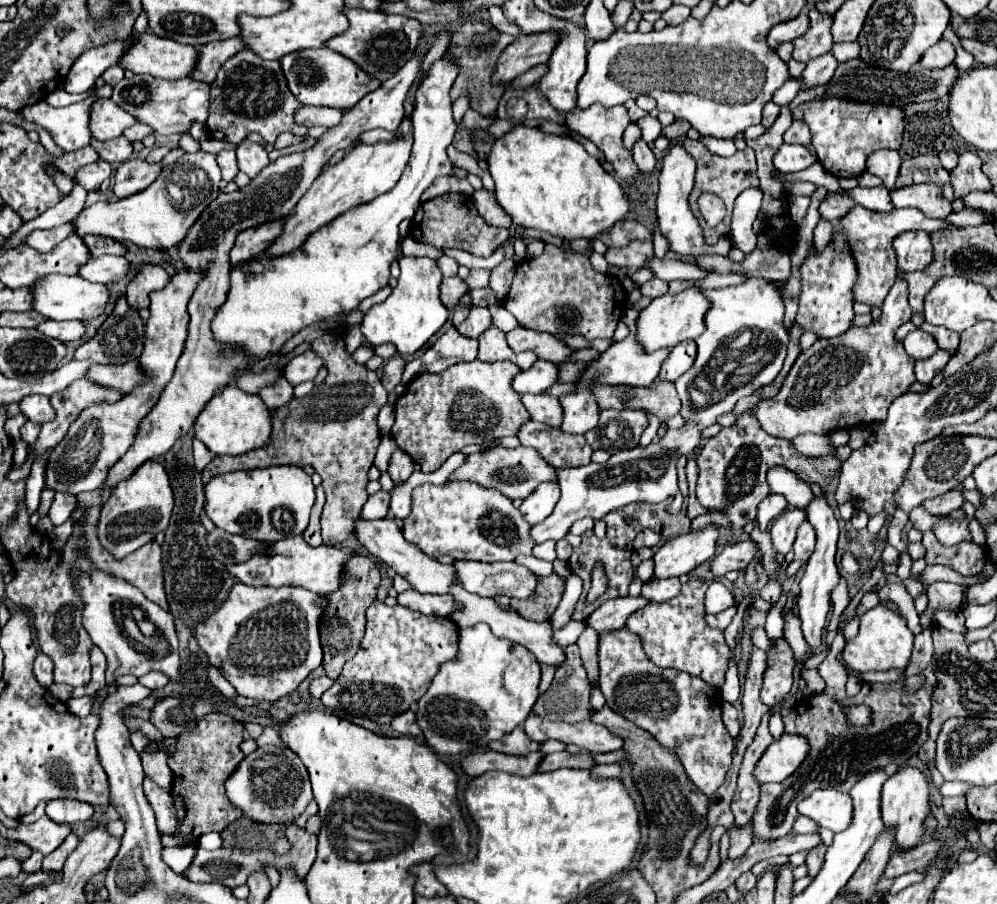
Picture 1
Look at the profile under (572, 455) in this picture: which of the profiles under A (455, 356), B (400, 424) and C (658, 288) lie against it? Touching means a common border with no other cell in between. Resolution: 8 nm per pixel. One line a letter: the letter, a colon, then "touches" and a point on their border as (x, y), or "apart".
A: apart
B: touches (521, 425)
C: apart

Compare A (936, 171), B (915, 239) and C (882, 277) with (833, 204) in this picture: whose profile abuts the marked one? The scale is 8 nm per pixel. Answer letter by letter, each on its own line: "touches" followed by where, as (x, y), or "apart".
A: apart
B: apart
C: touches (846, 214)

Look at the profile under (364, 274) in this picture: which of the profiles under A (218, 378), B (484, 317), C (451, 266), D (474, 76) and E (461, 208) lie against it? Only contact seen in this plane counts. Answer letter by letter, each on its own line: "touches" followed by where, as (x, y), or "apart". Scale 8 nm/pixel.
A: touches (212, 321)
B: apart
C: apart
D: touches (457, 75)
E: touches (416, 210)

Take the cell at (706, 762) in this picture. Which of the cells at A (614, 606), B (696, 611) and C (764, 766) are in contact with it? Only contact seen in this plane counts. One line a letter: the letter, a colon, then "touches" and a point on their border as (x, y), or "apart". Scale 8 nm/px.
A: touches (611, 631)
B: touches (668, 667)
C: apart

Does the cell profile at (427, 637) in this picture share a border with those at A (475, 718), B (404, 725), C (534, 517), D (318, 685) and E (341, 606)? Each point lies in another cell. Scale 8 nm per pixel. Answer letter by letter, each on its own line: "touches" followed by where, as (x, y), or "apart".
A: touches (440, 664)
B: touches (396, 716)
C: apart
D: touches (326, 690)
E: touches (360, 642)

